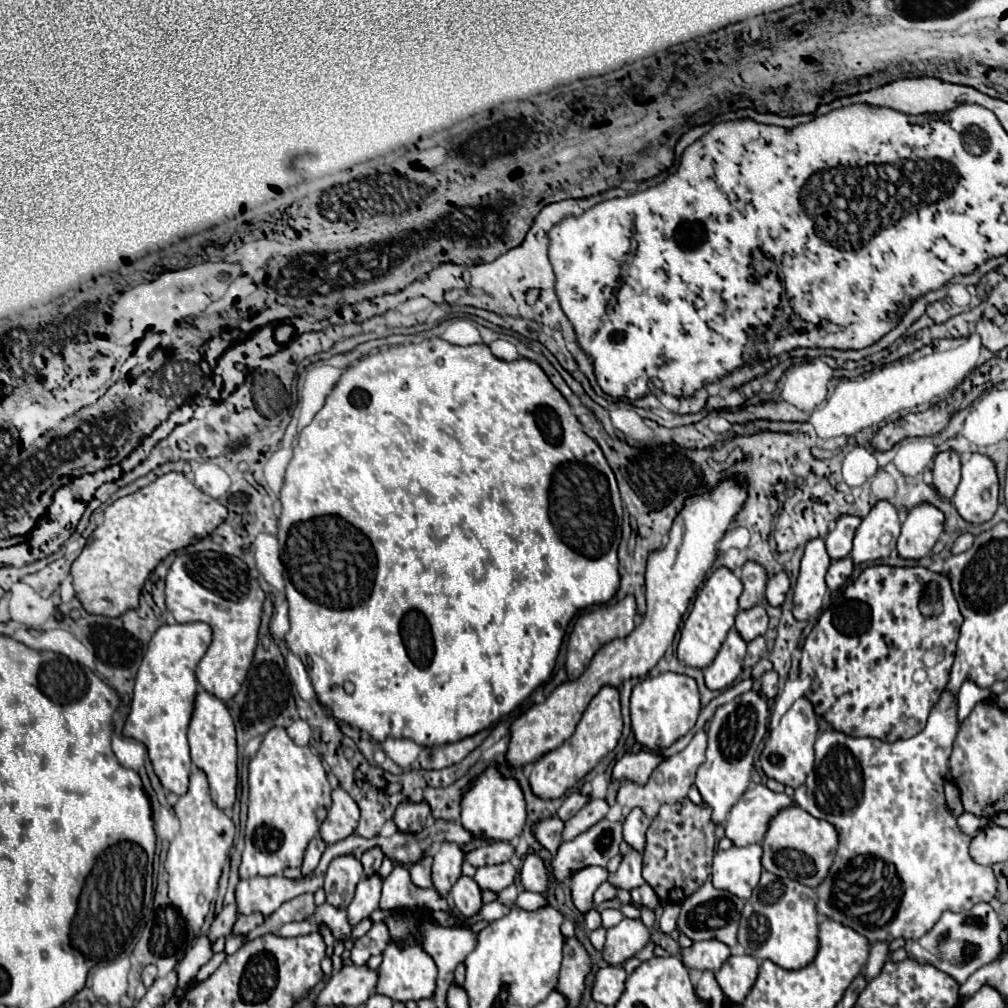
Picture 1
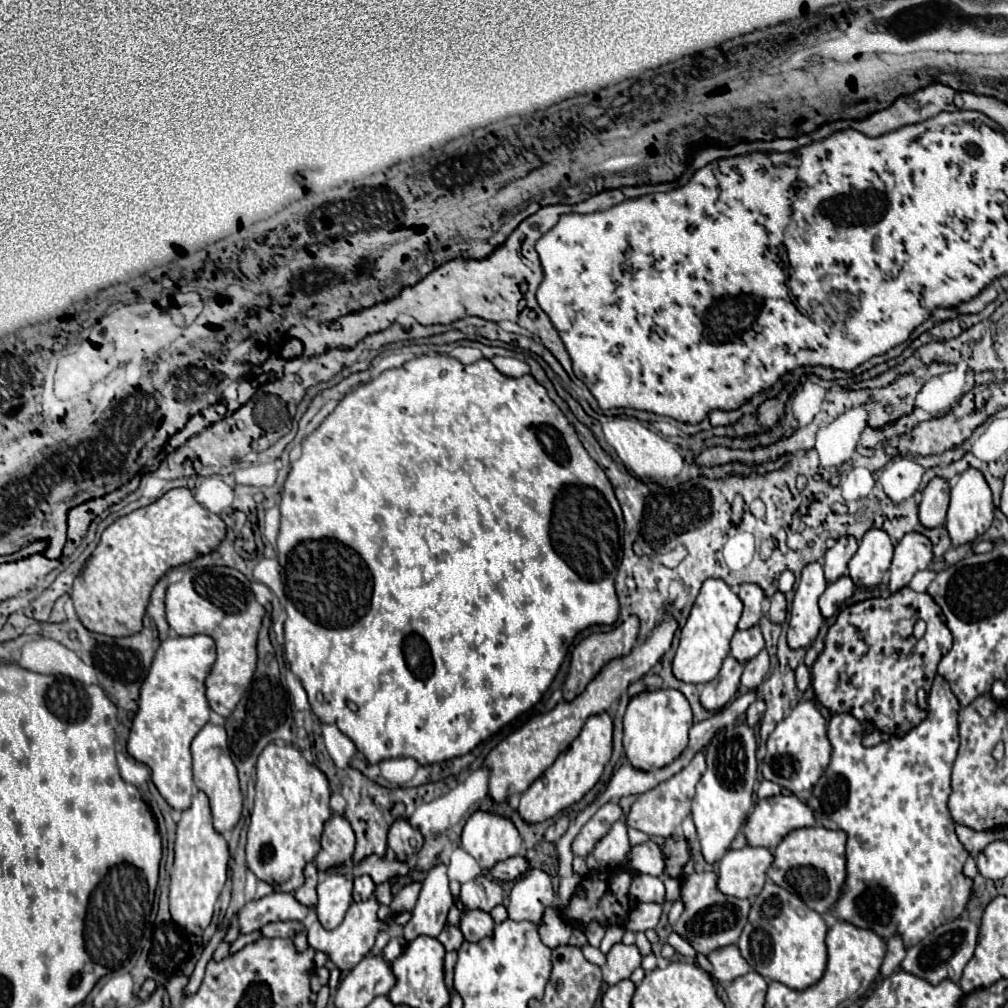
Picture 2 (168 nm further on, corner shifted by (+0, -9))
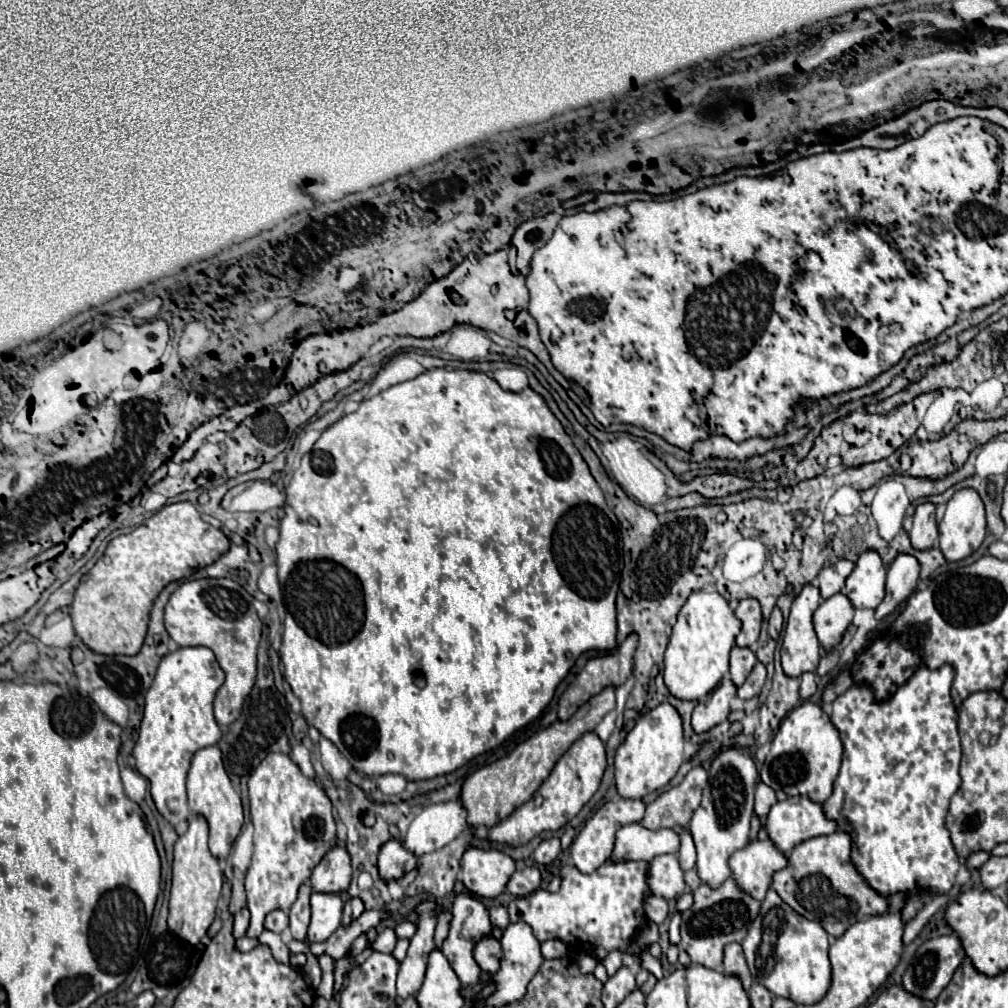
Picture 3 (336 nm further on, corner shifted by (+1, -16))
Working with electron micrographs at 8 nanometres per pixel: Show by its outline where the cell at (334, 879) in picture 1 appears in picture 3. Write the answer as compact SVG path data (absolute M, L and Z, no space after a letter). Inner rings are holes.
M318 894L310 896L310 926L306 942L326 942L334 934L342 920L342 900L340 894Z

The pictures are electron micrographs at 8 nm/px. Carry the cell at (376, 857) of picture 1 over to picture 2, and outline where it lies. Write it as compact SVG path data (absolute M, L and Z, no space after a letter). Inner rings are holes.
M361 875L361 877L355 877L355 889L353 889L353 899L355 901L367 901L373 897L373 889L375 889L375 883L369 875Z

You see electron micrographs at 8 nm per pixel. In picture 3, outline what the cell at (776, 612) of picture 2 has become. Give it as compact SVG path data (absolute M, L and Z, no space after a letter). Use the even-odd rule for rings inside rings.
M776 606L776 608L772 610L772 614L770 614L770 620L768 620L768 634L770 634L774 640L778 640L780 632L782 632L782 624L784 624L782 612L780 612L780 608Z

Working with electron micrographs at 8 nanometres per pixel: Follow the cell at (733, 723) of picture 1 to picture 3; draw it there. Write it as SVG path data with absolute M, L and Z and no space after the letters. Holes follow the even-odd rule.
M730 748L716 754L708 774L710 778L702 792L702 804L690 822L690 834L698 854L696 872L700 880L710 888L718 888L726 878L732 876L728 858L736 850L744 848L750 840L750 820L754 816L754 788L758 784L758 770L744 750Z

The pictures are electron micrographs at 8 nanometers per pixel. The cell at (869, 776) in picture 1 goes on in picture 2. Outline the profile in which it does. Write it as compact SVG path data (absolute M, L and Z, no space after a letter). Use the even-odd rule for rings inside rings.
M939 675L933 681L931 695L927 697L921 689L917 697L919 707L927 709L927 719L911 729L903 739L891 737L875 747L861 745L861 735L871 729L869 723L859 723L851 715L833 715L827 729L831 741L831 763L815 783L807 801L821 827L847 833L847 877L841 895L829 913L859 929L873 931L881 939L901 935L905 949L917 945L939 925L959 919L973 895L973 879L963 873L969 851L957 839L953 817L947 809L951 767L959 749L959 701L949 689L949 683Z

